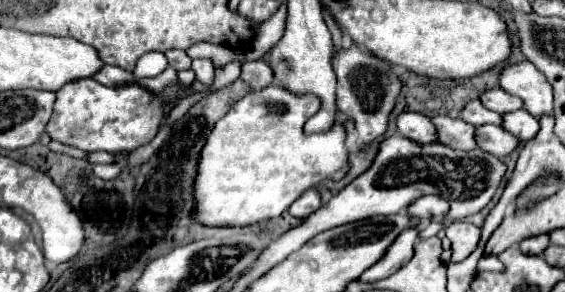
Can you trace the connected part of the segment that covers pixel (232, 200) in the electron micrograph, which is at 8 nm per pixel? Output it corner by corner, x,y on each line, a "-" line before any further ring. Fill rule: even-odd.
268,86
258,92
246,94
242,100
230,106
228,114
220,118
200,150
196,180
192,188
194,210
192,220
208,228
240,228
256,224
268,218
280,216
288,206
308,188
318,186
324,178
340,180
348,172
348,148
344,146
346,132
338,120
326,134
304,134
304,122
320,108
320,100
312,94
302,98
286,92
282,86

